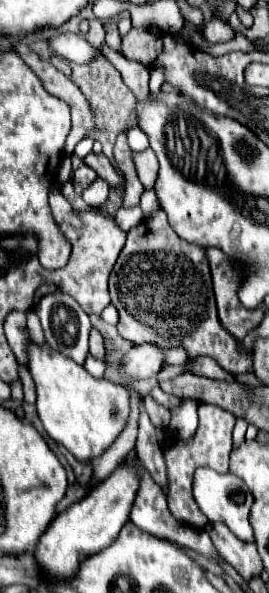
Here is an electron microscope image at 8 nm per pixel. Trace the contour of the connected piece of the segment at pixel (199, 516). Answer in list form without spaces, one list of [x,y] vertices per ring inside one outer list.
[[[201,403],[199,405],[199,427],[195,437],[183,441],[183,439],[175,439],[165,451],[165,465],[167,465],[167,503],[169,503],[169,511],[171,515],[187,525],[195,525],[195,527],[205,527],[209,523],[209,519],[201,513],[201,509],[197,507],[197,503],[193,501],[193,473],[199,467],[211,467],[217,473],[227,473],[229,471],[229,453],[231,453],[231,431],[235,425],[235,417],[217,407],[217,405],[209,405],[209,403]]]

